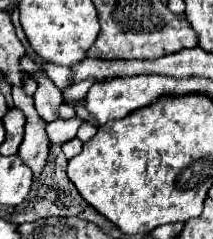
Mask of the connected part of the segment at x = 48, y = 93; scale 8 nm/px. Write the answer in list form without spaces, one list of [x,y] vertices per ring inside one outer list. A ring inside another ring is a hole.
[[[37,71],[37,73],[33,73],[33,77],[39,81],[39,87],[33,95],[35,97],[35,109],[49,123],[49,121],[59,117],[57,111],[59,111],[59,105],[63,103],[63,95],[45,73]]]

